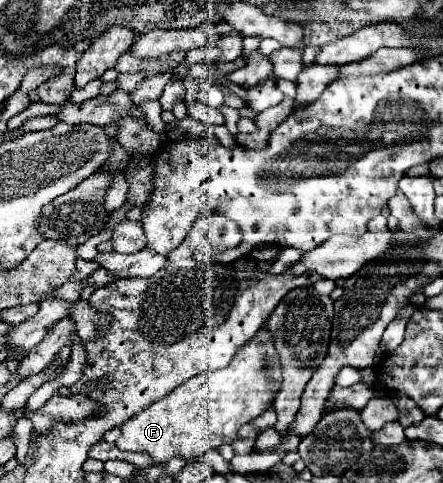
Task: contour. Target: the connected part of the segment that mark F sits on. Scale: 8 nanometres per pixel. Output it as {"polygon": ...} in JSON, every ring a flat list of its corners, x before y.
{"polygon":[[262,328,253,343,247,343,235,353,231,365,213,373,195,375,173,389,167,397,127,419,121,425,121,437,115,445,123,451,147,453,153,459,153,465,161,465,173,457,197,461,209,449,233,443,241,425,253,421,273,401,277,381,269,381,263,367,277,367,278,363,272,336]]}

